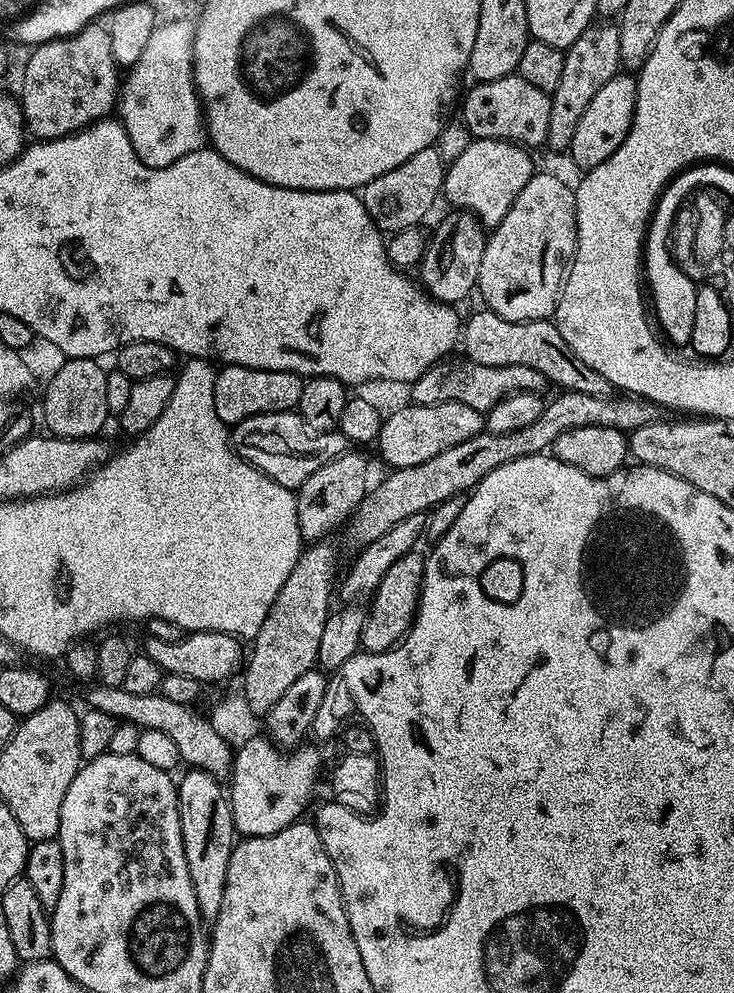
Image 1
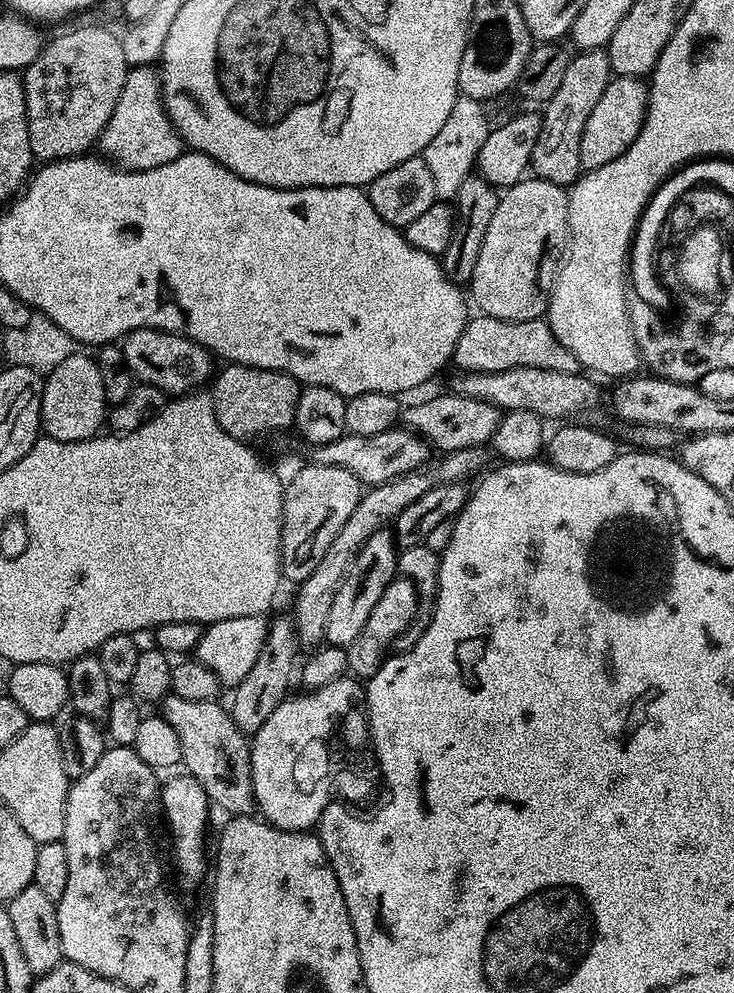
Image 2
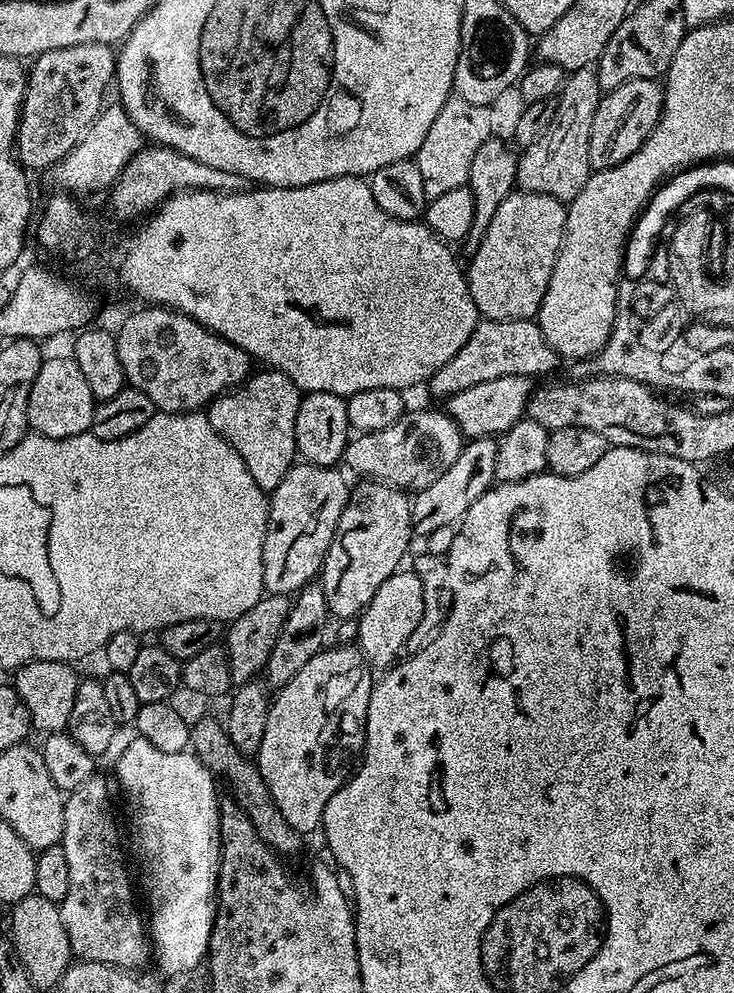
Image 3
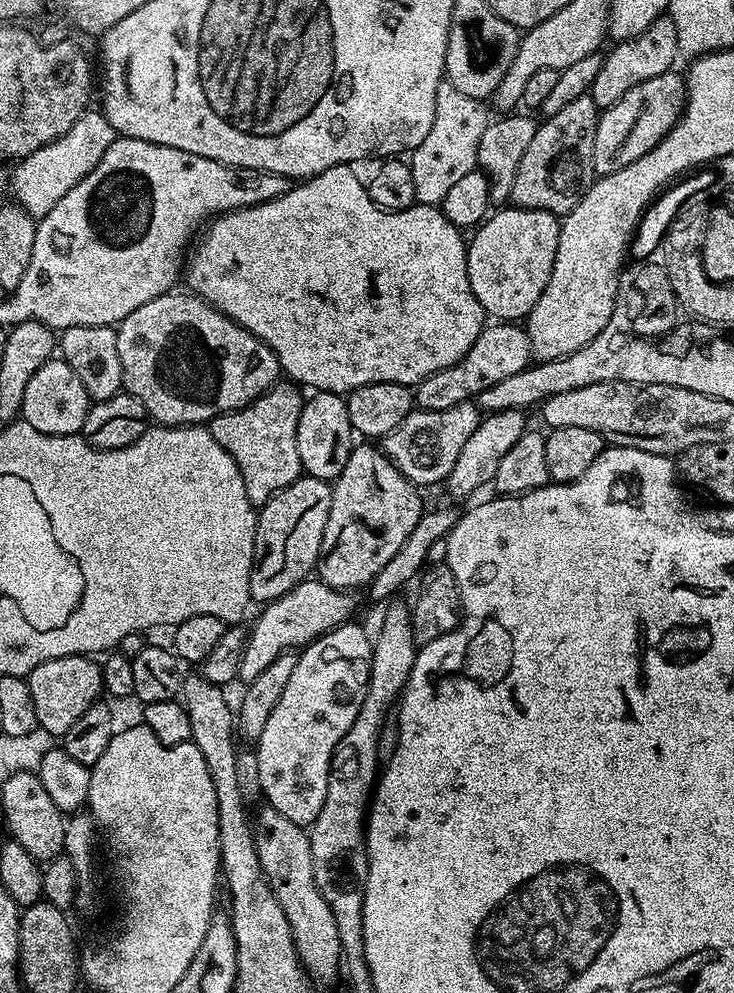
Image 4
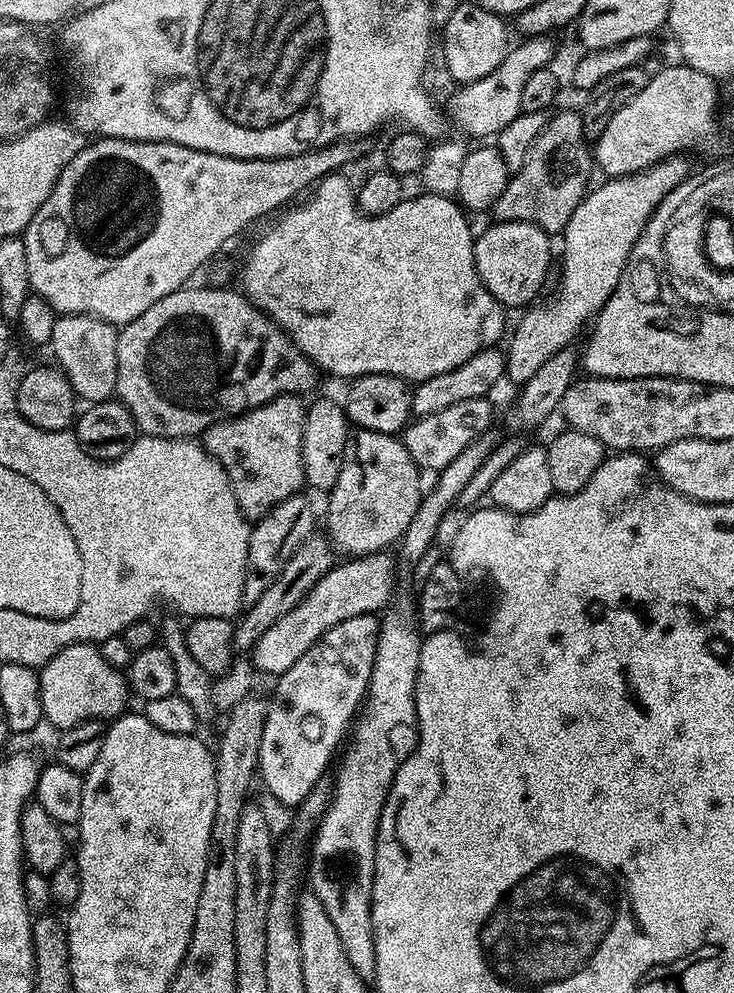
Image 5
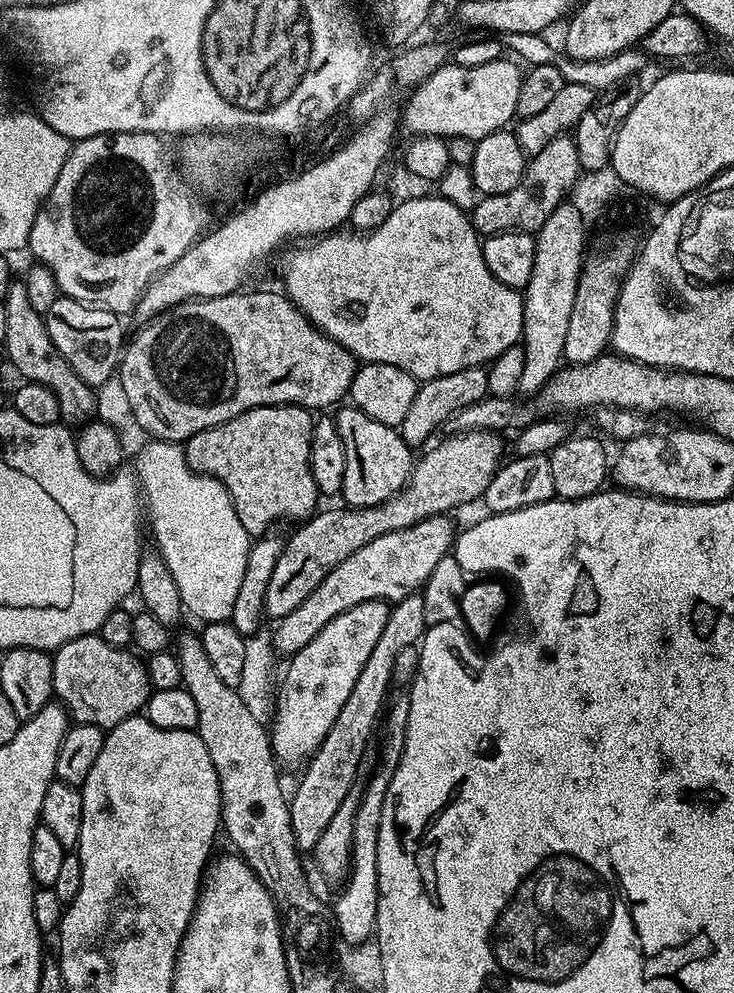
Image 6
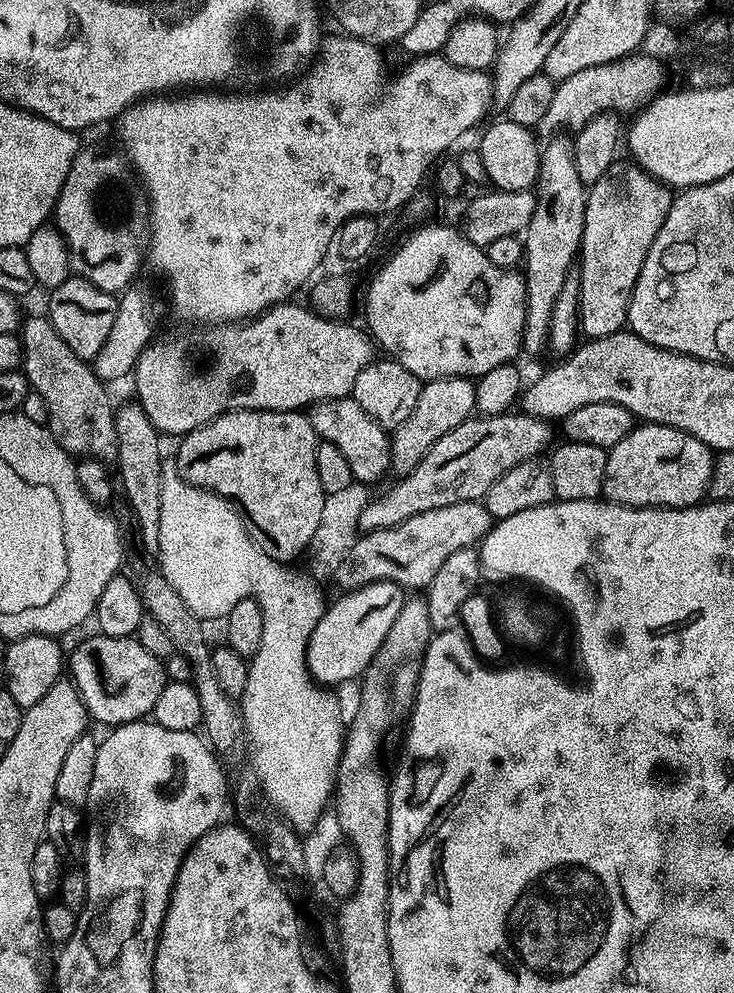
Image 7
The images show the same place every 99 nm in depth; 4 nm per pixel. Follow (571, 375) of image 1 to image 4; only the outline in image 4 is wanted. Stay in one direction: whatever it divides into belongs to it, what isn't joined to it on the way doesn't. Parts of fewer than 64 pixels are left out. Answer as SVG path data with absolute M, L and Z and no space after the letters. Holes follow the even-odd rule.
M516 322L489 323L474 338L474 346L454 366L446 366L430 374L421 384L415 385L414 404L417 409L450 410L458 402L479 397L482 390L498 386L502 378L510 378L533 363L534 357L527 331Z

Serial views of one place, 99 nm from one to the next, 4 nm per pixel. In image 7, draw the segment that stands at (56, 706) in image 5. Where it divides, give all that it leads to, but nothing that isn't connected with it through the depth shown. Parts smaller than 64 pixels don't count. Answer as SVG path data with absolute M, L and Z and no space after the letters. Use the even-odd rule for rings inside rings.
M89 635L66 660L73 686L78 690L89 717L100 724L115 726L143 720L151 713L166 677L161 657L150 654L131 636Z

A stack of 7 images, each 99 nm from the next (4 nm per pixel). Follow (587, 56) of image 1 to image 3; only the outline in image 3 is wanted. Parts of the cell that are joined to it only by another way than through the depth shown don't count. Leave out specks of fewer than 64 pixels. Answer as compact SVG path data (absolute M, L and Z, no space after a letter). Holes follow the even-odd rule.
M580 68L565 79L555 97L554 111L548 117L546 130L519 153L516 161L516 183L519 191L546 194L555 200L571 202L582 190L582 186L586 186L588 177L594 171L590 162L590 130L594 126L594 114L598 110L601 95L598 78L592 68Z

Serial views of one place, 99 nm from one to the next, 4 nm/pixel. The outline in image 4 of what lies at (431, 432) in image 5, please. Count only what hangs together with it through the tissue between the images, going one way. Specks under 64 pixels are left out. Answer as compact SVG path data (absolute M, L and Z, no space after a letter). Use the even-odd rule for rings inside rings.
M472 400L458 402L450 410L413 410L390 434L382 437L382 450L411 484L425 486L439 480L441 483L447 481L454 462L458 462L458 454L462 454L462 446L478 430L481 419L481 409Z

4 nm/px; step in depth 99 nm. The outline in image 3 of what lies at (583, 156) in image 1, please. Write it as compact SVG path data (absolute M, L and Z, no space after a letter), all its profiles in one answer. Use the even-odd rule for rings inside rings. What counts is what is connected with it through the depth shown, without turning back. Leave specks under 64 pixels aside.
M631 80L603 93L594 114L594 126L590 130L590 162L593 169L613 168L626 162L626 158L639 150L654 130L663 105L664 89L660 80Z

